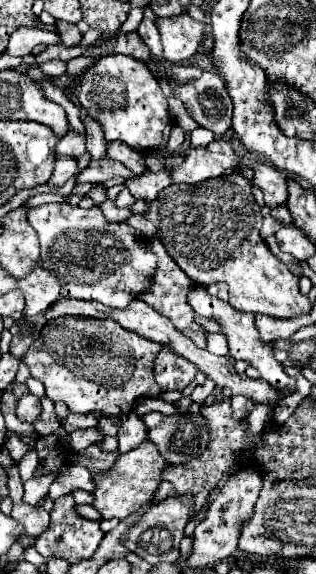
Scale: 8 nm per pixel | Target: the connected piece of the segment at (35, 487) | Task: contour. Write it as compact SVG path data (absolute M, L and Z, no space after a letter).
M44 474L44 476L40 476L40 478L30 478L28 482L24 482L22 502L34 506L40 498L46 496L48 486L54 482L54 478L56 478L56 474Z

